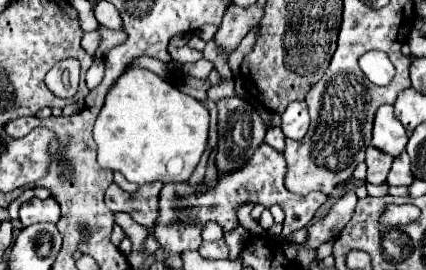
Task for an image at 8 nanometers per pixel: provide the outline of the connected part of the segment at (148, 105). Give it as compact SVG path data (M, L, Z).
M132 67L124 71L114 87L110 87L104 107L94 125L94 141L98 145L98 163L112 171L120 171L128 181L146 183L146 181L162 181L162 183L176 183L190 179L192 171L196 169L208 139L208 109L184 95L178 87L164 81L162 77L154 75L148 69Z

